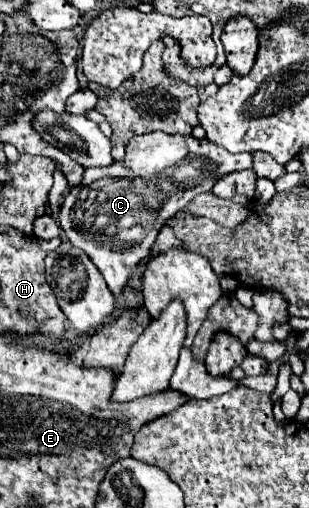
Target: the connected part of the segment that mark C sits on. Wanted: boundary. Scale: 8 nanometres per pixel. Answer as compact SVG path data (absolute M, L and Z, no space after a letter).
M150 132L142 136L134 136L126 146L126 158L120 162L112 162L110 166L102 168L86 168L82 182L68 190L64 202L60 206L60 226L70 242L84 250L96 268L102 272L108 288L114 296L122 294L122 288L138 270L140 262L150 258L150 248L166 224L166 220L174 218L194 196L210 192L214 182L234 170L250 168L252 156L246 152L230 154L222 146L212 144L210 140L202 138L196 140L194 136L170 136L164 132Z

